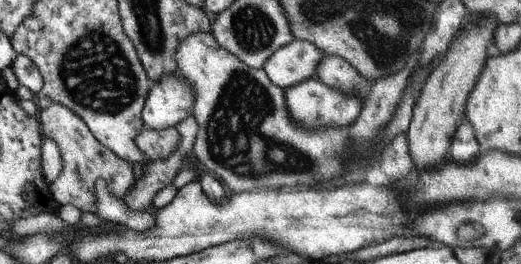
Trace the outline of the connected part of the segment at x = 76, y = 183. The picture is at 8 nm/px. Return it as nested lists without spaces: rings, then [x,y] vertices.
[[[49,104],[47,108],[41,109],[39,115],[35,117],[38,120],[43,139],[51,139],[55,142],[62,160],[61,172],[51,184],[48,184],[54,201],[60,206],[71,204],[81,211],[95,212],[93,184],[97,178],[107,182],[107,188],[115,198],[123,198],[135,182],[132,174],[133,165],[130,162],[118,158],[111,150],[107,150],[99,144],[81,118],[61,104]]]

